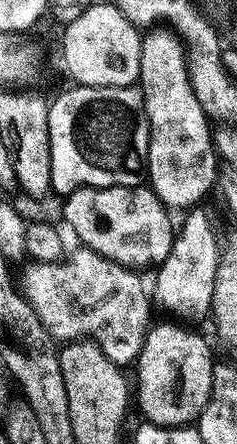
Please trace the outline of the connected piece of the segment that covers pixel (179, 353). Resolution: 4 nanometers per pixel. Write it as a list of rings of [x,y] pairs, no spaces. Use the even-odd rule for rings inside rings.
[[[156,325],[144,336],[144,345],[136,360],[138,381],[134,393],[212,393],[212,367],[214,358],[208,341],[200,333],[191,333],[180,325]]]

